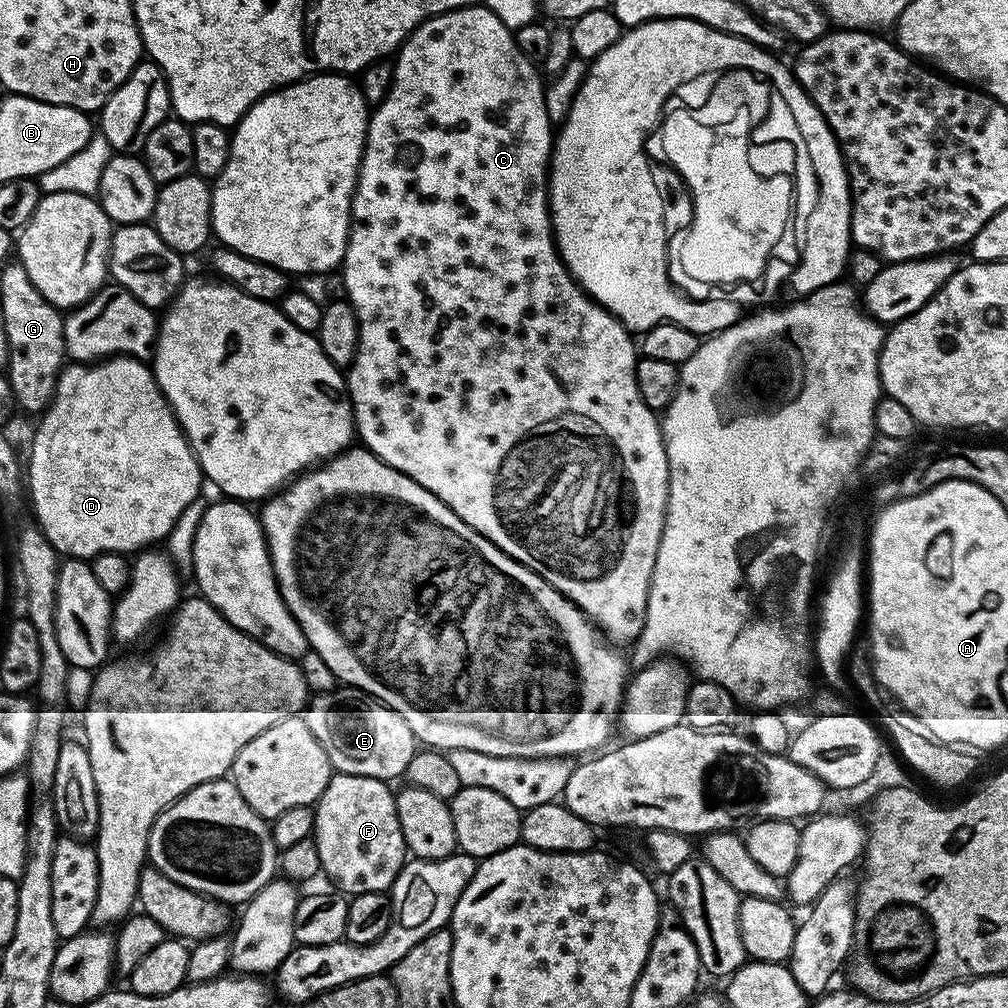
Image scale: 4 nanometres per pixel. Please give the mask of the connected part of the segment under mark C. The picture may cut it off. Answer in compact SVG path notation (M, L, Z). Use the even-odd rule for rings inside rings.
M487 6L455 8L453 12L429 16L408 35L406 43L399 49L394 60L392 87L389 88L388 95L375 105L368 121L368 139L364 146L364 156L360 159L360 175L356 181L356 191L352 198L352 227L348 234L348 245L344 251L342 273L345 280L346 299L356 311L356 321L360 323L360 341L356 347L356 356L346 372L346 391L348 399L352 402L356 436L359 439L364 439L361 440L363 447L373 452L383 464L389 464L394 470L405 472L414 482L418 482L423 488L433 492L463 524L468 525L471 531L482 534L494 546L501 548L507 556L524 564L534 574L541 576L547 584L557 588L567 600L574 602L584 611L584 615L609 641L615 642L617 645L628 643L631 645L640 639L640 632L644 628L644 619L648 609L648 588L652 584L654 562L658 554L660 539L664 533L664 517L668 514L668 459L657 413L648 408L646 402L642 402L642 398L638 394L638 382L636 381L638 348L633 337L617 316L597 304L572 279L572 275L564 267L564 262L560 258L548 207L548 174L554 143L554 125L546 114L546 102L544 101L546 84L545 81L540 81L541 73L538 68L538 73L536 73L536 68L537 65L533 61L527 60L522 54L522 50L518 50L513 29L507 28Z

